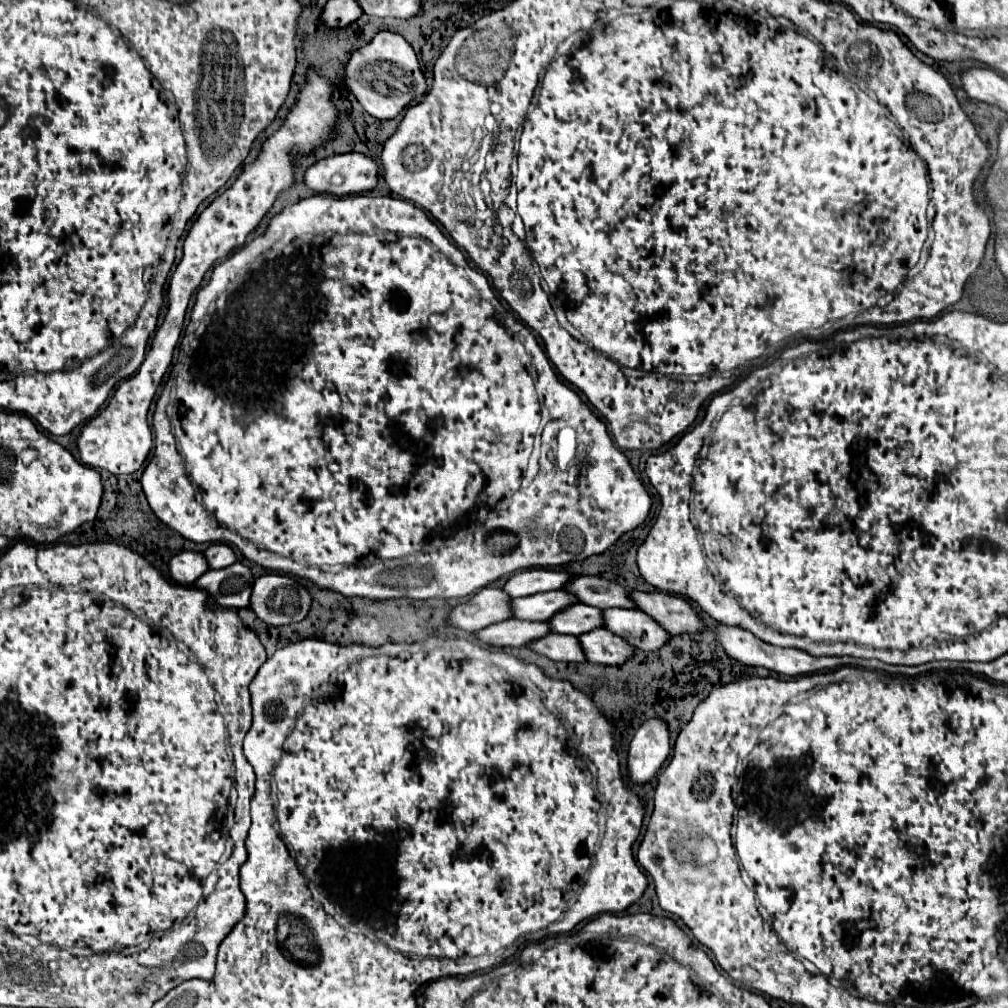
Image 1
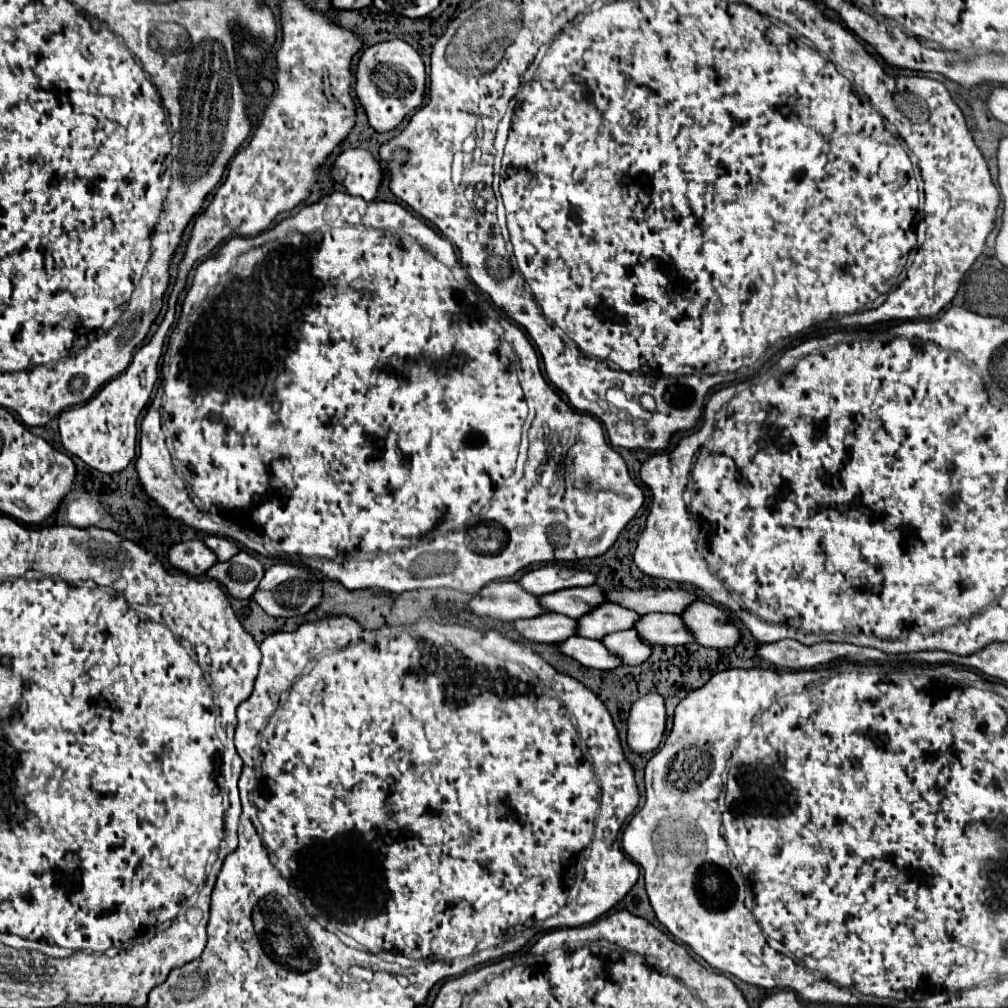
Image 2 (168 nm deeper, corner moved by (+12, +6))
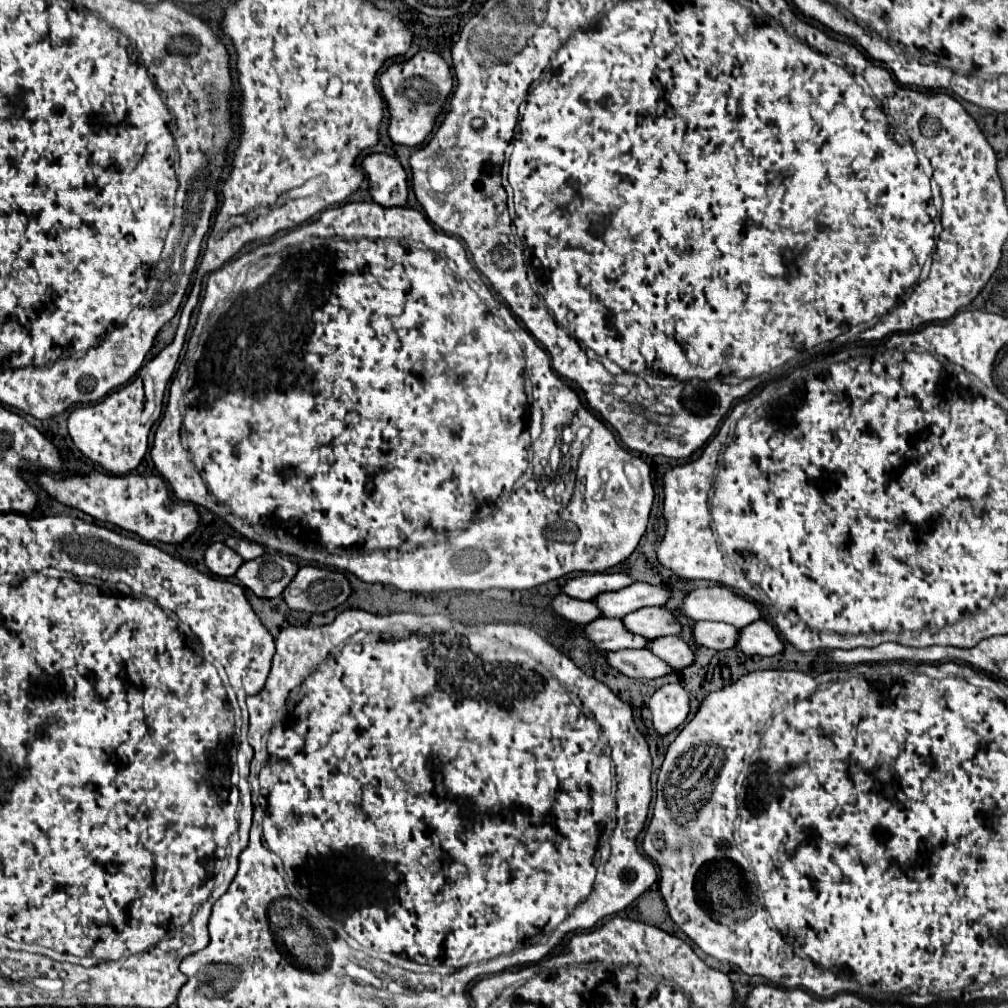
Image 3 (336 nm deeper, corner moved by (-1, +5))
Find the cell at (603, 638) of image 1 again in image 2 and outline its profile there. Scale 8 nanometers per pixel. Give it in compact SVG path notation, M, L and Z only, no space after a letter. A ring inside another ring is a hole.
M623 630L623 632L615 632L615 634L607 634L603 638L603 644L607 646L607 650L617 654L629 666L643 664L653 652L653 644L639 638L639 632L635 632L635 630Z

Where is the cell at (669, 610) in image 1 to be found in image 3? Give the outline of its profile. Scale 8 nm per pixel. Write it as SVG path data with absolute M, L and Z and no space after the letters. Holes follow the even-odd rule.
M758 619L742 629L738 629L738 639L734 649L746 653L746 655L776 655L782 653L784 645L780 643L776 631L764 621Z

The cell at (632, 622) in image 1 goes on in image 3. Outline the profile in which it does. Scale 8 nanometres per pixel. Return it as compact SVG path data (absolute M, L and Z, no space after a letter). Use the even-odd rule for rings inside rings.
M696 621L692 627L692 639L698 647L710 647L718 651L730 649L736 641L736 627L716 621Z

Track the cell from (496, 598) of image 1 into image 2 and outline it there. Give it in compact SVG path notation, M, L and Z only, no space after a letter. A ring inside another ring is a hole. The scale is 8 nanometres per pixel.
M491 582L473 596L469 606L477 616L511 622L521 618L537 618L547 612L539 606L537 596L523 590L523 586L519 586L517 582Z

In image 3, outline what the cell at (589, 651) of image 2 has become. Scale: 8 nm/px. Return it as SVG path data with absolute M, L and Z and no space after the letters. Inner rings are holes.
M620 649L608 651L606 661L612 669L620 671L626 677L642 677L642 679L656 679L672 673L662 659L652 655L648 649Z

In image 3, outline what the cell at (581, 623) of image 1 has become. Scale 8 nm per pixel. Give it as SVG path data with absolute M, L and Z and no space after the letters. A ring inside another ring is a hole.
M642 607L622 617L622 623L630 633L642 635L646 639L656 639L662 635L678 635L682 629L672 611L664 607Z

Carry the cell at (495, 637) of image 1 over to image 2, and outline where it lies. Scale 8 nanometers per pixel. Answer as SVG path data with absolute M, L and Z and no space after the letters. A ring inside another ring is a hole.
M555 612L543 614L539 618L531 618L531 620L517 620L513 622L513 626L529 642L559 644L571 636L577 636L575 620Z

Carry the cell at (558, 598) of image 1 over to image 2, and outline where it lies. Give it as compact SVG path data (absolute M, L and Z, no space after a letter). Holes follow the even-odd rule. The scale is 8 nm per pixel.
M597 584L585 586L585 588L567 588L567 590L559 590L555 594L545 594L539 598L545 610L565 614L575 620L587 614L591 606L599 606L599 602L607 602L607 600L609 598L607 598L605 588Z

